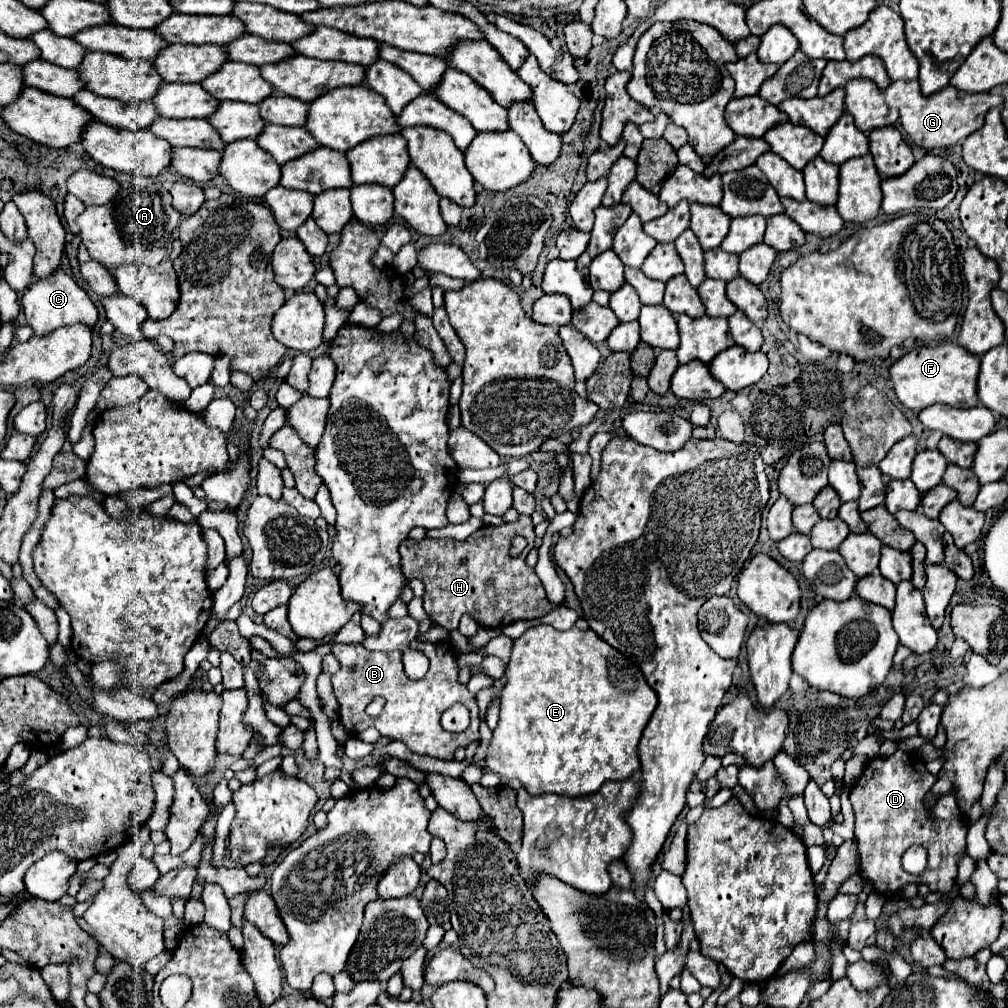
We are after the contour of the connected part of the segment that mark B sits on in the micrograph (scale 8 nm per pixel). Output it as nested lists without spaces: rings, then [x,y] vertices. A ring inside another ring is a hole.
[[[413,639],[409,647],[425,653],[431,663],[427,675],[419,681],[413,681],[405,675],[401,663],[401,651],[393,651],[393,653],[369,651],[363,645],[343,645],[343,643],[335,643],[331,647],[331,653],[341,663],[341,669],[331,677],[333,691],[341,709],[339,721],[345,725],[349,735],[357,735],[367,727],[375,727],[381,735],[403,741],[409,747],[409,751],[417,755],[429,755],[429,757],[449,761],[453,759],[455,749],[467,747],[471,741],[479,739],[477,695],[473,695],[465,685],[459,683],[455,649],[449,643],[429,643],[429,641]],[[379,695],[387,699],[385,709],[379,717],[369,717],[365,713],[365,707]],[[453,703],[463,703],[469,711],[473,711],[471,725],[463,733],[449,733],[439,723],[441,713],[449,709]]]

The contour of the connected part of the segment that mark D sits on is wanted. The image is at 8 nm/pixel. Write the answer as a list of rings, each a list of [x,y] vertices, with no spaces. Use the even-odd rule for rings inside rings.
[[[895,751],[891,757],[875,757],[867,763],[861,779],[851,789],[851,803],[855,811],[855,841],[859,847],[861,857],[861,877],[873,885],[879,893],[895,893],[903,885],[913,883],[917,877],[909,875],[901,867],[901,857],[905,849],[911,845],[923,845],[929,853],[927,869],[921,873],[921,883],[927,883],[931,891],[943,891],[949,893],[957,879],[957,859],[965,853],[965,837],[967,837],[967,825],[963,821],[963,815],[957,807],[957,791],[949,791],[935,799],[933,809],[927,807],[925,799],[931,793],[933,783],[937,781],[937,775],[931,775],[925,771],[925,761],[915,753]]]

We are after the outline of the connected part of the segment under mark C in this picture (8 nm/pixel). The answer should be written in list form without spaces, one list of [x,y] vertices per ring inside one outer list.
[[[61,269],[53,277],[29,285],[23,293],[21,305],[23,305],[27,325],[33,329],[33,335],[37,335],[37,337],[49,335],[55,329],[65,327],[65,325],[83,323],[85,327],[91,329],[97,323],[97,307],[93,305],[89,295],[69,275],[65,275]]]

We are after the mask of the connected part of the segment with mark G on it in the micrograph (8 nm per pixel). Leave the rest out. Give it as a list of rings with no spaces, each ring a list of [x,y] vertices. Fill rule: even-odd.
[[[895,81],[895,83],[891,83],[891,93],[895,93],[903,129],[913,139],[913,143],[923,149],[955,145],[957,141],[965,139],[967,135],[971,135],[973,131],[977,131],[983,125],[985,115],[991,107],[1003,105],[1001,95],[995,95],[995,93],[977,93],[975,95],[975,93],[959,91],[951,85],[925,97],[919,91],[919,81]]]

